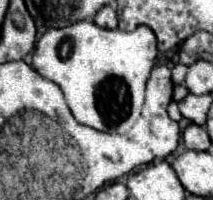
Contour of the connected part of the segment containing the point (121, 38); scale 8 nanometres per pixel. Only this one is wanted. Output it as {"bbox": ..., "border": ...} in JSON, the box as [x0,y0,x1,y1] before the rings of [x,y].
{"bbox":[34,20,156,134],"border":[[[82,20],[66,28],[50,28],[44,32],[34,47],[34,68],[40,76],[60,86],[80,124],[100,132],[126,134],[140,116],[144,86],[156,54],[156,38],[148,26],[122,32],[98,28],[90,20]]]}

